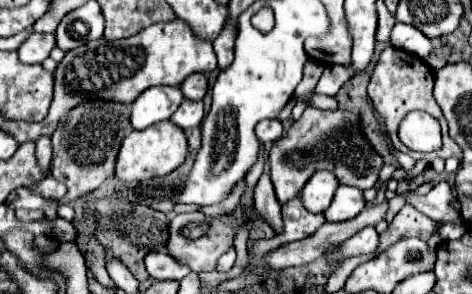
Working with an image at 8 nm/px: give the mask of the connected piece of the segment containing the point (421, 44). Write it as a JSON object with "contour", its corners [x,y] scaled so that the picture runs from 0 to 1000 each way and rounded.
{"contour":[[[837,78],[833,105],[828,105],[828,133],[824,133],[828,153],[837,153],[841,167],[858,167],[883,194],[905,194],[917,167],[917,139],[905,133],[892,105],[883,105],[879,92],[871,85],[858,85],[858,78]]]}

